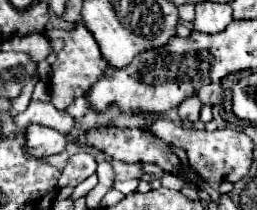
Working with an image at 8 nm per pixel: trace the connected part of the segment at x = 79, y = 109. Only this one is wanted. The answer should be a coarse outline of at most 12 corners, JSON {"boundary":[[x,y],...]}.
{"boundary":[[78,98],[66,108],[70,116],[82,118],[90,112],[84,98]]}

